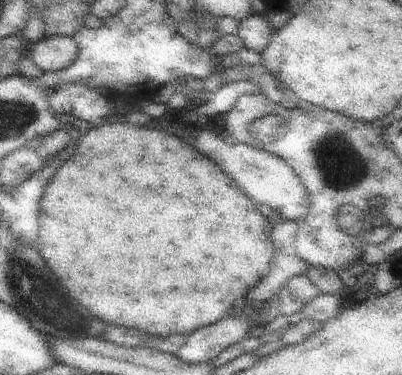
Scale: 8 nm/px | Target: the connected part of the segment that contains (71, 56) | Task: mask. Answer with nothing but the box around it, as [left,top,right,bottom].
[30,34,79,73]

